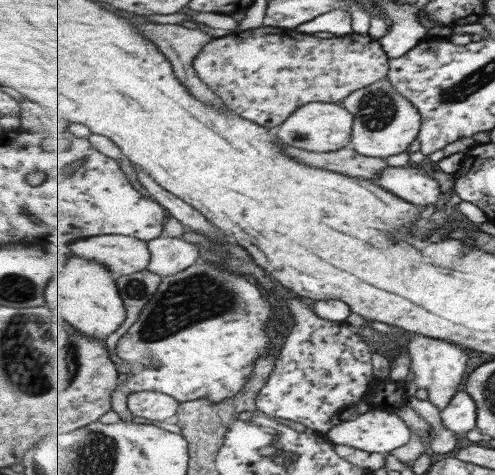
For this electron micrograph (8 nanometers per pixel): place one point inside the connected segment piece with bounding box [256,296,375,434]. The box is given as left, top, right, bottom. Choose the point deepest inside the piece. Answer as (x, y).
(324, 366)

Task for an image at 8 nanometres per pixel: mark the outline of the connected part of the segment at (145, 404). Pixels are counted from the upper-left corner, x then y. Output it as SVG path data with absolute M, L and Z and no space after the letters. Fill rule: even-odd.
M143 391L129 392L128 406L134 416L170 422L176 419L180 403L162 392Z

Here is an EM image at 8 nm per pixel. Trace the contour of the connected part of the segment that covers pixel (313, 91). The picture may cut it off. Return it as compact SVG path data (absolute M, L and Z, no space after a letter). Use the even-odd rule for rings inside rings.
M263 25L213 39L199 52L193 67L233 112L273 130L305 104L343 101L353 92L385 80L389 58L370 34L353 32L323 39L296 29Z

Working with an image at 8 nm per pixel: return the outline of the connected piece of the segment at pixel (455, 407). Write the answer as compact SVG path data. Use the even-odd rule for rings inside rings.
M465 388L457 391L446 410L439 412L445 427L455 436L464 436L469 430L476 428L478 402Z

